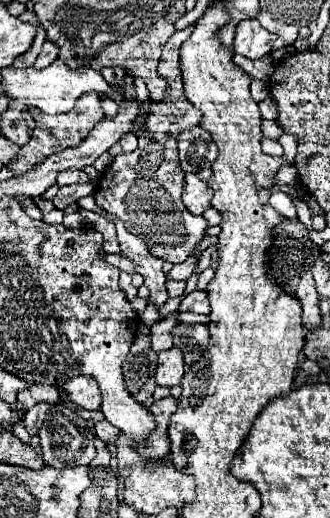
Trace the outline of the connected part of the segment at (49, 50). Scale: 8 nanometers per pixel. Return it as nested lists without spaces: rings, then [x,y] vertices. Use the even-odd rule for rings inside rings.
[[[45,42],[43,44],[43,50],[41,50],[41,54],[37,56],[37,60],[35,60],[35,68],[47,68],[53,60],[57,60],[57,56],[59,56],[59,46],[55,46],[53,42]]]

